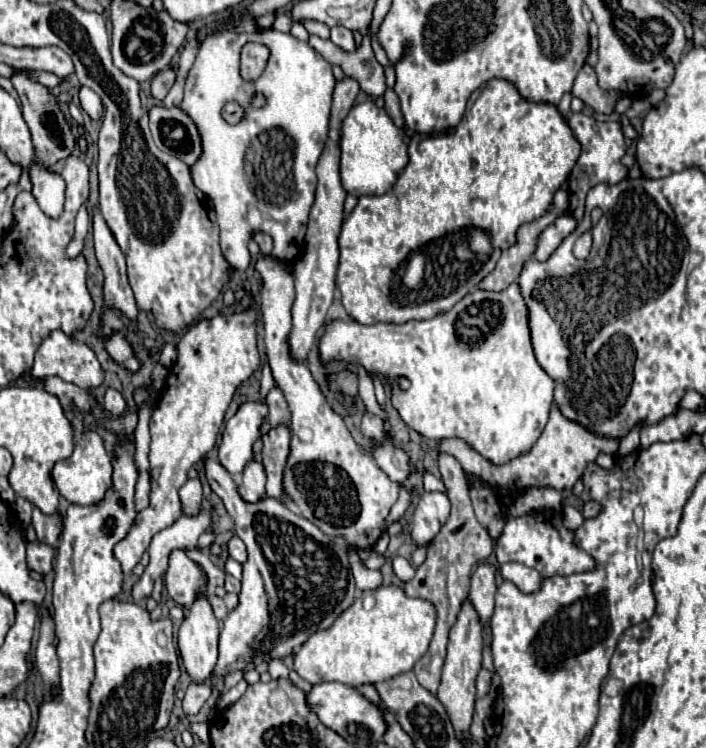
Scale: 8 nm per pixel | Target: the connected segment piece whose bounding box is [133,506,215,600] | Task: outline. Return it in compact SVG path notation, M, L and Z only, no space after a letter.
M201 506L197 514L193 514L193 516L183 514L175 524L171 524L169 528L165 528L153 536L149 550L147 550L151 556L151 562L145 568L145 574L133 586L133 600L143 600L151 594L155 578L163 576L167 566L169 566L169 554L173 550L187 552L187 550L197 548L199 536L203 532L211 530L213 518L215 518L213 508Z

